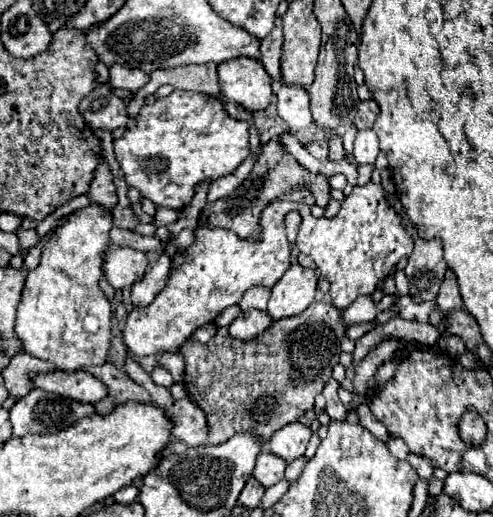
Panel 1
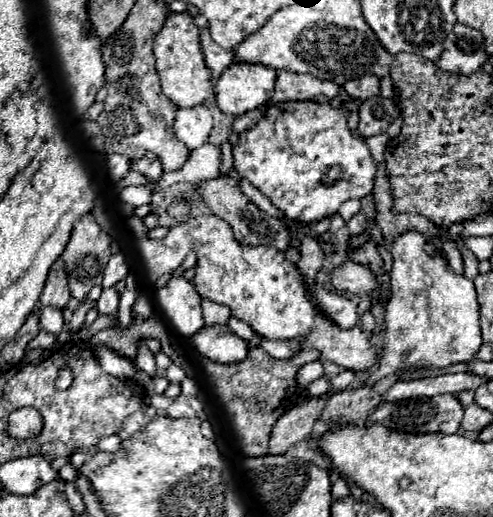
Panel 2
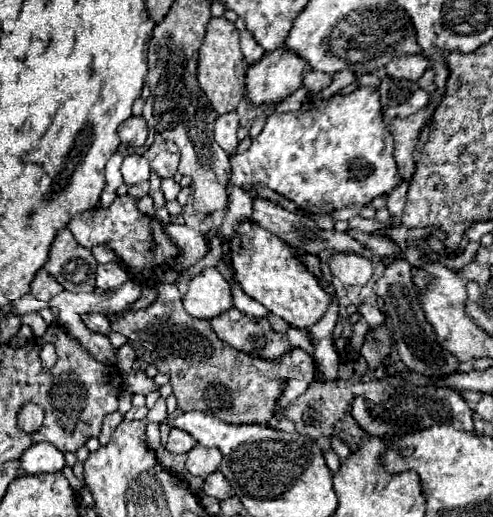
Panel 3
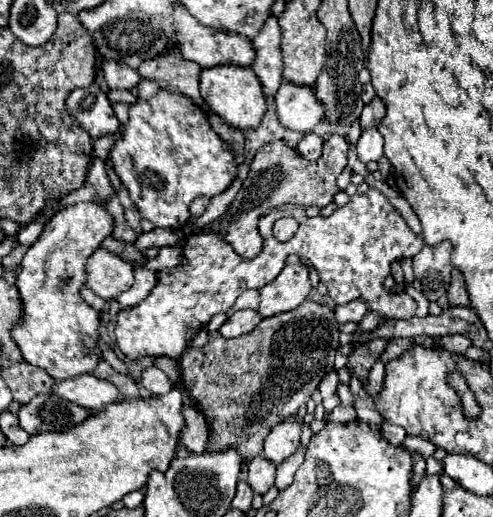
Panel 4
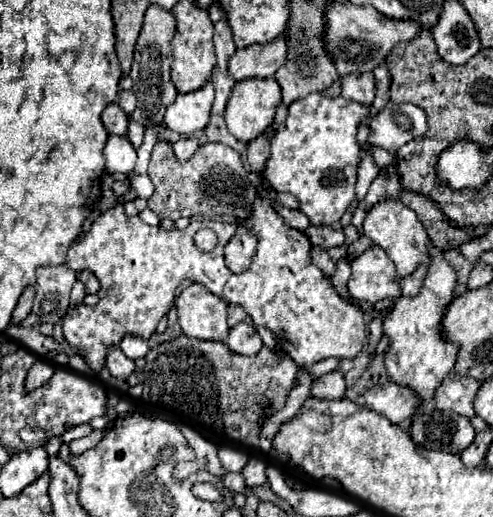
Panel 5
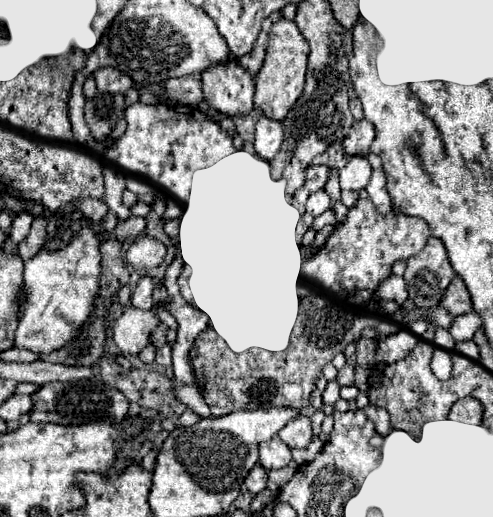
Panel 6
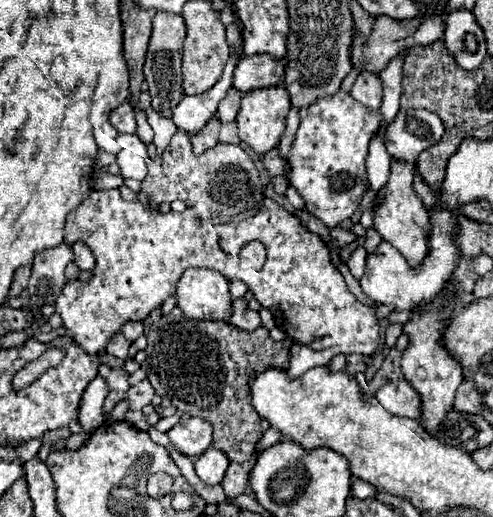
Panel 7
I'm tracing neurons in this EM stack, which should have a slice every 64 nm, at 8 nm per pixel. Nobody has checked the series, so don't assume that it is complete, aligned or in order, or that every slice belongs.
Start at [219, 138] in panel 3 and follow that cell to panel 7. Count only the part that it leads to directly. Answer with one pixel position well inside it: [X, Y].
[194, 113]

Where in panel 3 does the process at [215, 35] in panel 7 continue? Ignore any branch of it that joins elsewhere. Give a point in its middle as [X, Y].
[221, 72]

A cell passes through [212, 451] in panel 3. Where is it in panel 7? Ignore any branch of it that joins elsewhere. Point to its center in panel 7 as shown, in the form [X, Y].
[210, 468]

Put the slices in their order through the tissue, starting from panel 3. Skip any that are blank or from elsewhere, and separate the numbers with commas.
3, 6, 2, 1, 4, 5, 7

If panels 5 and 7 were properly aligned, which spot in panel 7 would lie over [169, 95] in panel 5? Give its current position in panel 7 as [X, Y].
[182, 98]

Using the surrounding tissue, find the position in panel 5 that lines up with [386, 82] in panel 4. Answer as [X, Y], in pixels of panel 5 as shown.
[104, 92]

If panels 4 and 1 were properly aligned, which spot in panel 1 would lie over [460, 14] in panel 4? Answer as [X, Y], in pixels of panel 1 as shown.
[457, 13]

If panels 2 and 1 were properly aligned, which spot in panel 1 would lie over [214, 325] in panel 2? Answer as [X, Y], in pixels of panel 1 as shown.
[260, 307]

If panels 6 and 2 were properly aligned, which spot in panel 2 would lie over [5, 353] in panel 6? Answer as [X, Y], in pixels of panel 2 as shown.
[490, 364]

